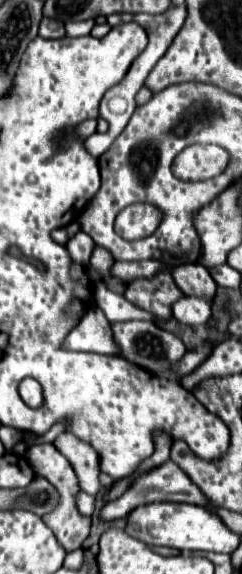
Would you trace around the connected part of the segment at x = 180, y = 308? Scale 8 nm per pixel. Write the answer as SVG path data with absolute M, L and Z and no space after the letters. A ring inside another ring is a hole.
M181 296L171 306L173 318L187 326L203 326L213 314L213 300L205 296Z

